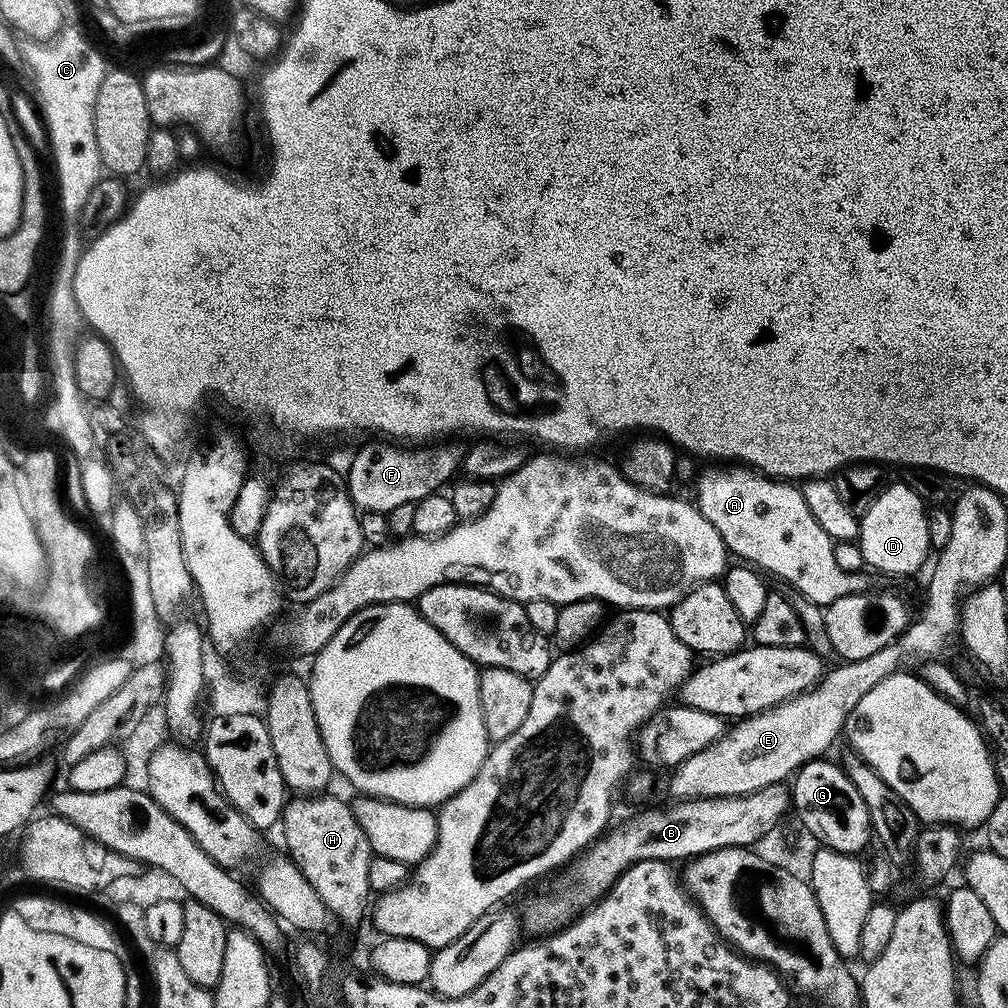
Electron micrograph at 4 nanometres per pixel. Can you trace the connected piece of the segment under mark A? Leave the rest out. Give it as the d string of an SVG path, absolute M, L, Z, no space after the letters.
M739 462L712 467L716 468L706 469L697 478L694 503L702 518L706 518L706 522L710 522L714 530L718 530L722 542L733 557L741 556L744 559L741 561L755 566L761 573L785 580L787 587L796 589L810 602L821 606L830 605L851 592L869 591L867 571L847 572L837 565L834 542L826 534L826 530L818 526L814 514L810 514L810 506L806 506L803 491L795 483L765 476L763 472L757 472Z

